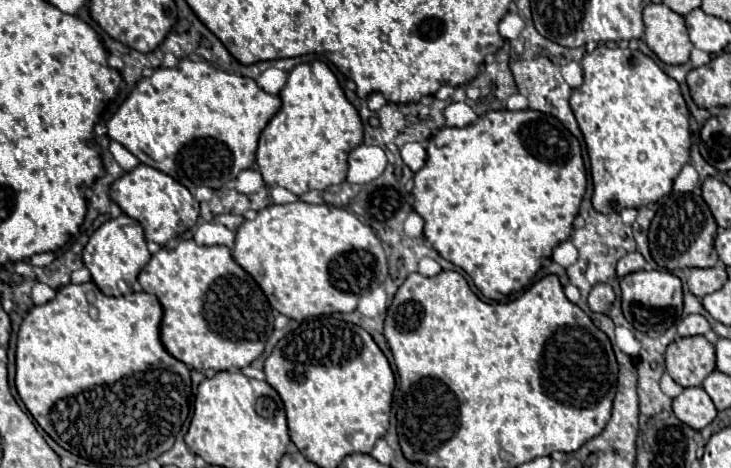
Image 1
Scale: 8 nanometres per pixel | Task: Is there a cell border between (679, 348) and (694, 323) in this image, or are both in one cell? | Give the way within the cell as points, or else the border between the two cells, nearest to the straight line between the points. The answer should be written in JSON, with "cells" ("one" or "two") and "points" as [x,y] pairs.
{"cells":"two","points":[[678,335],[681,335],[682,337],[705,335]]}

